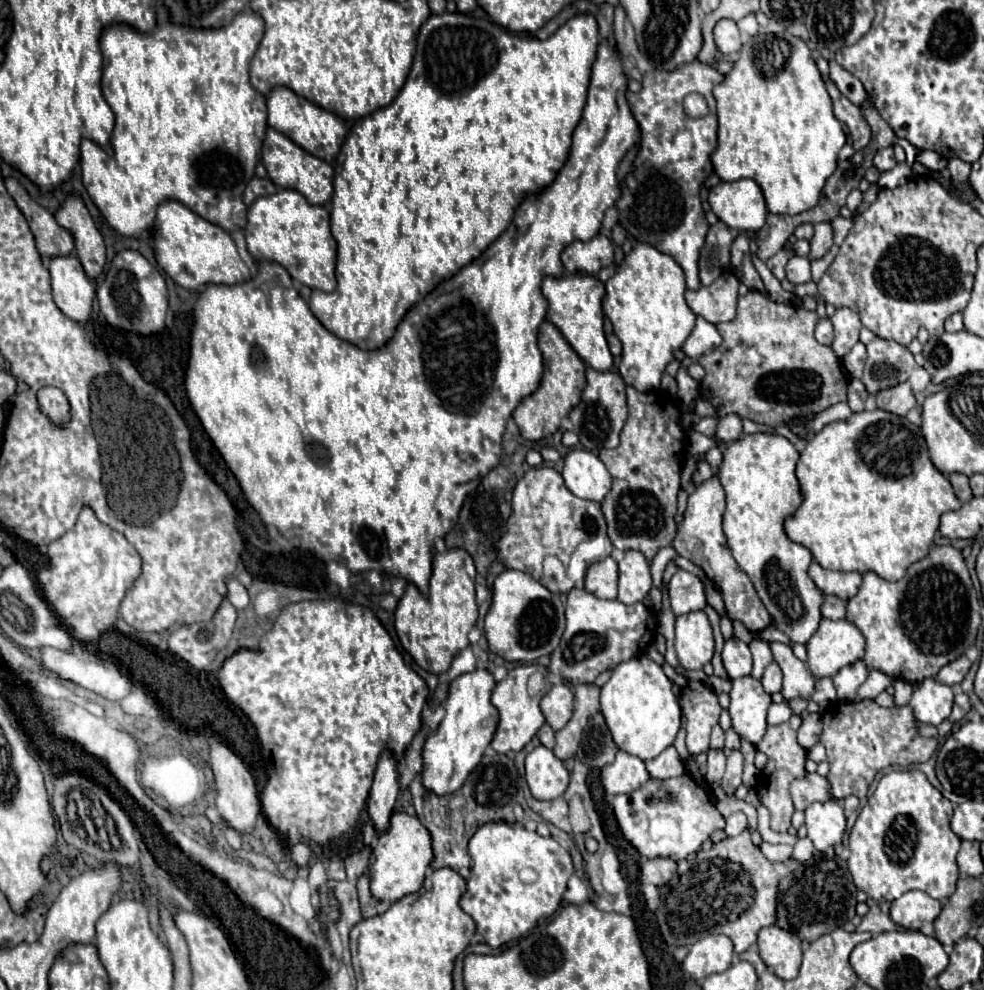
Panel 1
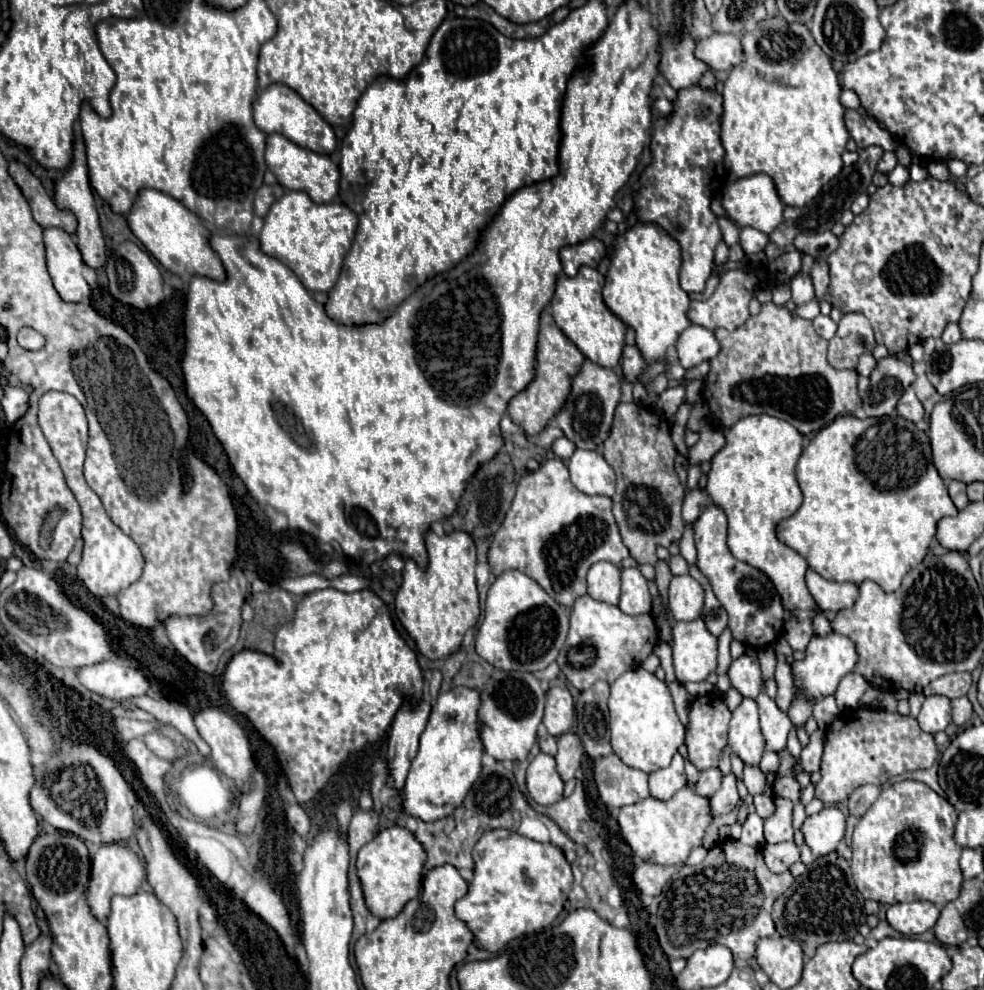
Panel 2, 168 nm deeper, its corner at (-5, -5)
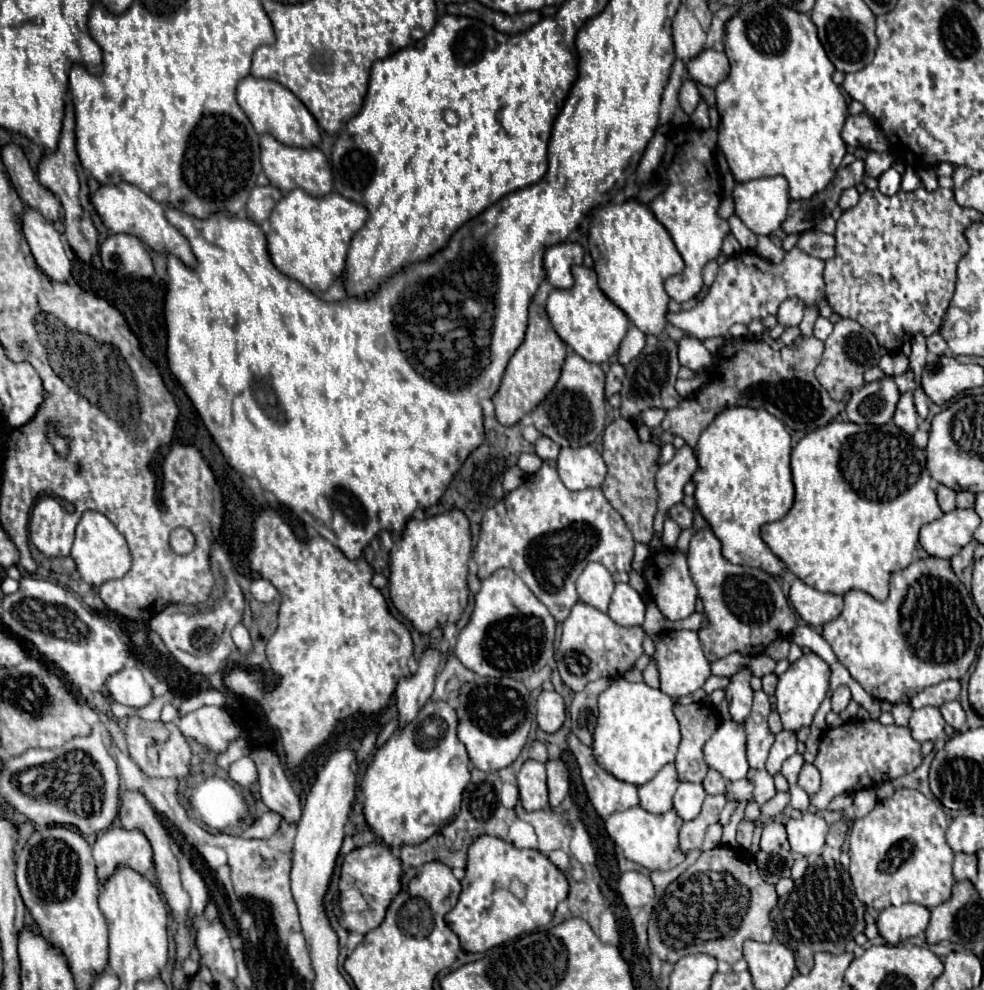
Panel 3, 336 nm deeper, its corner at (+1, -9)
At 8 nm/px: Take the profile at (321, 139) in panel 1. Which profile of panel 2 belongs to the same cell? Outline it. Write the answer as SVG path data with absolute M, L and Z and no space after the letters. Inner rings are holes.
M272 84L264 92L258 94L258 98L254 100L254 122L266 134L278 132L278 134L290 138L294 144L298 144L302 148L310 148L318 154L330 156L338 146L332 126L328 122L324 122L320 118L320 114L308 102L304 102L292 88L288 88L284 84Z

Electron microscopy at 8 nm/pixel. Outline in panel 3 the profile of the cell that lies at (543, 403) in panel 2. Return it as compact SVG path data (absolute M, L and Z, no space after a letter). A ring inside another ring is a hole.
M532 302L530 314L528 314L526 338L520 344L520 348L514 352L514 356L510 358L506 372L502 376L500 388L492 396L498 422L504 426L514 426L522 420L524 414L530 414L544 400L544 396L554 388L554 384L560 376L564 358L566 358L566 344L560 340L560 336L550 326L544 306Z

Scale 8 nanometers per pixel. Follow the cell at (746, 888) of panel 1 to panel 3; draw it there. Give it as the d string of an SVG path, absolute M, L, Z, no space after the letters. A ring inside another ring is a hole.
M718 846L714 850L704 850L700 858L680 876L676 878L654 906L654 912L648 922L648 946L654 956L664 962L676 964L682 956L688 954L708 954L716 960L724 960L734 964L742 958L742 942L752 938L758 942L770 942L774 938L774 930L770 926L770 910L776 906L778 896L772 884L764 882L758 876L756 862L748 850Z

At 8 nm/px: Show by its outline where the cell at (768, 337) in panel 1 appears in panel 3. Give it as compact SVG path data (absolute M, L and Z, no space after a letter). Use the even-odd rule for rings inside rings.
M764 330L760 340L730 340L720 350L720 374L712 374L708 386L692 398L684 398L678 408L666 410L660 428L654 434L666 430L672 436L682 436L688 446L696 446L700 434L708 428L714 416L728 406L752 406L764 408L780 418L790 430L814 430L826 426L838 412L844 410L844 402L832 402L828 392L814 376L824 350L824 342L810 336L798 338L792 346L776 352L770 348L770 332Z

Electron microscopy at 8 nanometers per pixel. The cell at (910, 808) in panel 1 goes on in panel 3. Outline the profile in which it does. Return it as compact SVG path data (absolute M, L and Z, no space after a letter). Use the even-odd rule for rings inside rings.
M898 790L894 792L892 798L880 800L870 814L854 822L848 838L850 876L852 876L852 884L858 900L876 910L884 910L890 904L902 906L906 902L934 908L940 902L946 902L954 886L954 876L952 876L954 852L946 844L946 838L944 838L946 830L948 830L948 818L940 802L926 798L918 790Z

